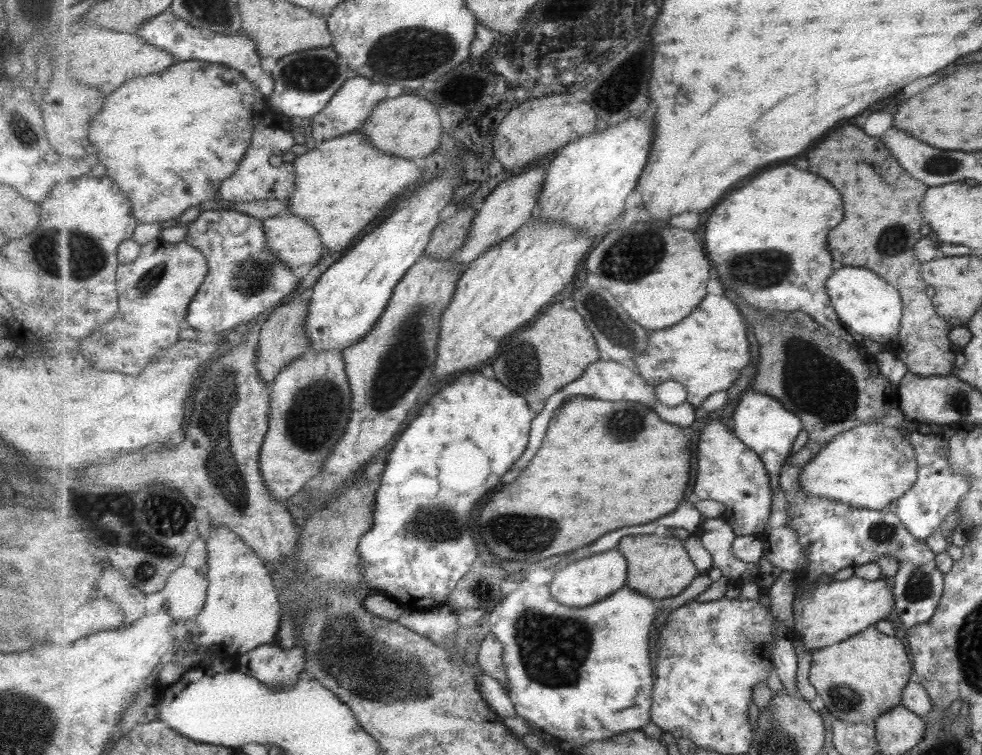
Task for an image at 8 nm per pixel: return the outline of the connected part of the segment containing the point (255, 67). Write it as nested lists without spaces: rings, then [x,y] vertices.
[[[169,7],[165,12],[150,18],[146,23],[141,23],[137,33],[149,44],[154,44],[170,52],[174,56],[175,63],[198,60],[230,67],[243,72],[263,96],[269,98],[275,92],[274,78],[271,72],[263,70],[263,66],[261,66],[262,56],[258,51],[256,42],[243,28],[233,36],[209,32],[207,29],[199,29],[186,20],[178,18],[178,16],[175,16],[173,9]]]

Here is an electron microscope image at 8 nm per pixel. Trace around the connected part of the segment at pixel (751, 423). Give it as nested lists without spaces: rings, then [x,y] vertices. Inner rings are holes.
[[[749,390],[735,408],[732,419],[734,420],[734,433],[749,448],[758,452],[766,464],[766,469],[770,472],[771,488],[773,488],[775,496],[779,490],[782,490],[780,483],[782,468],[793,454],[791,448],[793,448],[797,436],[801,434],[801,430],[804,429],[802,417],[791,412],[782,401],[775,397]]]

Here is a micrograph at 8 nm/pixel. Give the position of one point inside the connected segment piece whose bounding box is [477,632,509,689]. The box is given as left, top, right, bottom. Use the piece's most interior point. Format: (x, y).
(491, 651)

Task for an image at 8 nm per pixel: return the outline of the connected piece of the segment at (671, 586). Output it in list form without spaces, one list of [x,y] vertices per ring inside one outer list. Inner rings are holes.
[[[625,536],[619,544],[619,550],[629,560],[629,582],[627,586],[648,597],[663,600],[679,596],[698,578],[700,572],[685,550],[683,542],[677,538],[661,536]]]

